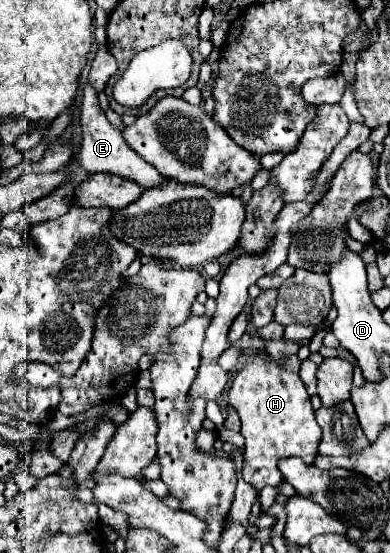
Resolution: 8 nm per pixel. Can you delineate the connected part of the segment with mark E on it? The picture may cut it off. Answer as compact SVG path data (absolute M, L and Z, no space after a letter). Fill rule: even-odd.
M90 80L84 82L82 88L82 102L80 102L80 126L82 126L82 148L78 154L78 164L96 174L96 172L108 172L108 174L118 174L130 180L136 180L142 188L154 188L156 184L160 184L160 180L164 178L156 168L152 168L152 164L144 162L132 148L128 148L126 140L122 138L122 132L118 128L114 128L108 118L104 116L104 112L100 110L98 104L98 92L94 90L94 86L90 84Z

